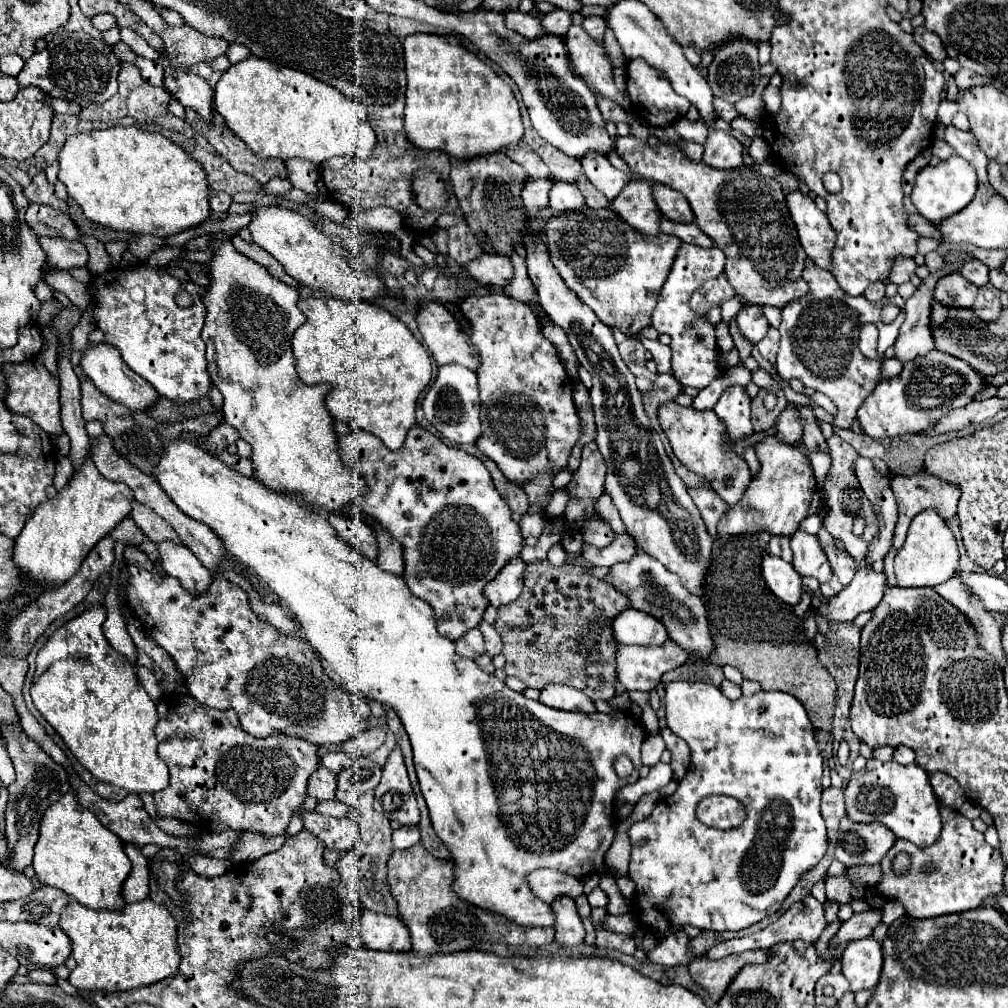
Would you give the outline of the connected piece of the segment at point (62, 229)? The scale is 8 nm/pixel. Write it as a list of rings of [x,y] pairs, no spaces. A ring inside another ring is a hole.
[[[30,205],[26,211],[26,223],[36,233],[36,237],[78,239],[78,231],[70,217],[48,205]]]

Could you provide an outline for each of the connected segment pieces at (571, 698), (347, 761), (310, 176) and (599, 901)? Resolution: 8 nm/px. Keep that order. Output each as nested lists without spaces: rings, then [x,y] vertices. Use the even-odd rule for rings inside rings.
[[[546,685],[540,691],[540,701],[548,707],[554,709],[562,709],[562,711],[582,711],[582,713],[594,713],[594,703],[584,697],[584,693],[580,693],[578,689],[572,689],[568,685]]]
[[[330,751],[324,755],[324,765],[334,773],[340,773],[342,769],[352,767],[352,763],[354,763],[354,759],[344,751]]]
[[[290,159],[290,161],[286,161],[286,169],[288,169],[288,181],[294,187],[316,197],[316,193],[318,193],[316,181],[320,179],[316,165],[312,165],[310,161],[304,161],[304,159]]]
[[[596,887],[596,889],[588,895],[588,901],[590,901],[592,907],[606,907],[610,899],[608,899],[608,895],[606,895],[600,887]]]

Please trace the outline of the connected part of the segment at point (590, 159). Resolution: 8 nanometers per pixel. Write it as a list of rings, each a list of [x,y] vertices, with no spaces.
[[[588,151],[582,159],[582,169],[586,173],[586,177],[590,179],[590,183],[600,189],[610,201],[620,193],[620,189],[624,189],[630,181],[630,177],[622,171],[618,171],[616,167],[612,167],[608,163],[608,159],[602,153],[596,151]]]

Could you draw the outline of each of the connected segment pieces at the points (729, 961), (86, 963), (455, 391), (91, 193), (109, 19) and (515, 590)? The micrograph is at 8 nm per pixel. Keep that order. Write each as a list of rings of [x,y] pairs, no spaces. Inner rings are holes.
[[[764,949],[728,955],[718,961],[712,961],[706,955],[700,955],[688,963],[688,971],[690,971],[690,977],[708,993],[708,997],[712,1001],[718,1001],[742,965],[760,963],[760,961],[766,961]]]
[[[146,897],[120,911],[96,911],[70,901],[60,917],[60,929],[72,941],[76,969],[68,981],[76,989],[126,991],[162,981],[178,971],[180,953],[176,945],[176,919],[162,903]]]
[[[444,365],[438,369],[436,381],[430,385],[424,401],[422,401],[426,419],[456,445],[476,443],[482,433],[480,425],[480,397],[476,385],[476,373],[462,365]]]
[[[110,127],[102,131],[70,135],[58,153],[58,165],[58,179],[66,185],[68,195],[82,207],[90,221],[108,229],[168,237],[196,227],[210,217],[210,193],[206,189],[204,171],[196,161],[192,161],[192,157],[186,157],[182,147],[174,145],[160,133],[142,131],[138,127]]]
[[[104,13],[104,15],[96,15],[96,17],[92,17],[92,23],[94,23],[94,27],[96,27],[96,29],[100,29],[100,31],[106,31],[106,29],[118,27],[116,17],[114,17],[114,15],[110,15],[110,13]]]
[[[516,557],[500,569],[500,573],[484,587],[484,595],[488,597],[490,605],[494,607],[508,605],[522,593],[524,567],[526,563],[520,557]]]

